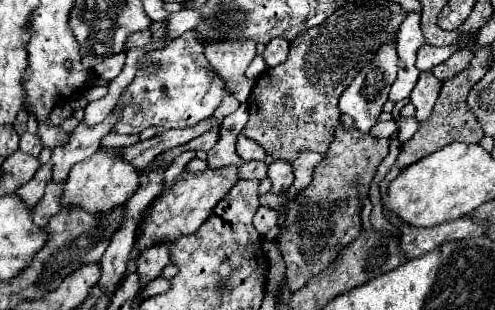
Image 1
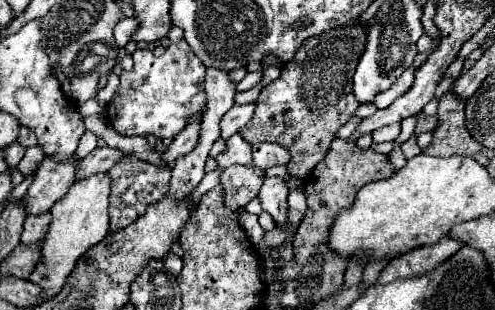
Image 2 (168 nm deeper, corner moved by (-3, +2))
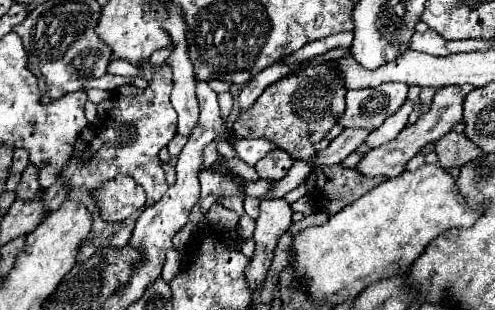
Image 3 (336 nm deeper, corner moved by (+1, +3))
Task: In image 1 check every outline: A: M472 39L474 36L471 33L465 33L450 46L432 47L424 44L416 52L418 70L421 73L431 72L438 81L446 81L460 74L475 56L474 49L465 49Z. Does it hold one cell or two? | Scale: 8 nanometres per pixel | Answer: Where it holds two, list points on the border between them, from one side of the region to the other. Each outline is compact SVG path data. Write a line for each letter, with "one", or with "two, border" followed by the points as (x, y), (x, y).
A: two, border (464, 48), (454, 51), (430, 71)

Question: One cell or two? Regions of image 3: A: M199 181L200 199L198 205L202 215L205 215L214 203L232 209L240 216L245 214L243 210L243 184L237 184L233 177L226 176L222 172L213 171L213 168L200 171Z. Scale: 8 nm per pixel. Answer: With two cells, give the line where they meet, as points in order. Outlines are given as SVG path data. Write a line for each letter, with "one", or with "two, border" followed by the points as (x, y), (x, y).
A: two, border (243, 198), (219, 197), (216, 202)

